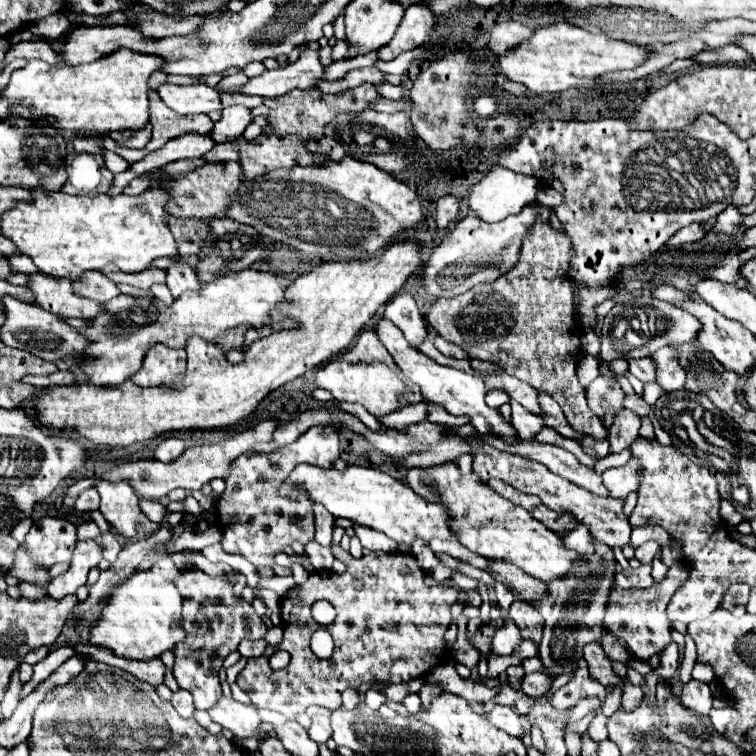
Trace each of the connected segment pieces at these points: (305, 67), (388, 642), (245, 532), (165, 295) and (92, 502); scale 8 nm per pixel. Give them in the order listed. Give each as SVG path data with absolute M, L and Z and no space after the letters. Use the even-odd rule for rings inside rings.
M307 50L299 56L297 62L279 66L277 70L267 70L261 76L249 78L245 86L229 92L277 98L287 94L293 88L301 88L301 90L313 88L317 82L323 80L323 74L325 74L325 66L319 60L319 52Z
M365 552L359 562L353 562L347 568L347 572L329 574L329 576L313 574L307 580L307 584L295 586L283 596L281 620L283 620L285 636L283 636L281 644L267 646L265 654L259 658L249 658L247 666L237 676L237 684L241 686L243 692L247 692L247 696L251 698L251 702L257 708L281 712L281 698L283 698L283 714L289 710L295 710L295 708L307 708L311 704L323 706L329 710L337 710L341 706L341 694L347 688L359 688L363 684L371 684L371 682L405 684L417 676L423 676L425 672L431 672L431 668L437 668L437 664L443 664L451 656L451 650L445 646L443 636L445 636L449 624L453 623L451 608L457 602L458 596L459 590L451 590L451 588L443 588L443 586L427 586L425 572L419 568L413 554L407 554L407 552ZM355 582L361 582L363 586L357 590ZM321 598L327 598L337 610L335 622L325 626L325 630L329 630L335 640L335 652L327 660L317 658L309 648L311 634L315 632L315 628L319 628L319 624L315 624L313 620L311 620L311 624L303 624L303 626L297 624L299 608L301 610L311 608L311 600L321 600ZM281 648L287 648L287 652L291 654L291 662L285 670L273 672L269 668L269 656L273 654L273 650L281 650Z
M313 426L295 442L285 444L275 452L259 452L237 458L225 478L227 488L215 504L223 528L223 550L241 556L245 552L257 550L273 550L273 554L279 554L293 542L311 542L315 538L313 502L309 502L309 498L297 498L297 502L293 502L291 498L279 498L277 486L285 482L285 478L297 464L307 462L315 466L333 466L337 458L339 438L331 426Z
M155 284L155 286L151 288L151 292L153 292L153 296L159 298L165 306L171 306L171 304L175 302L173 296L171 296L171 292L169 292L169 288L167 288L165 284Z
M91 486L87 490L83 490L75 502L75 512L79 514L87 514L89 510L97 510L99 508L99 498L97 498L97 490Z

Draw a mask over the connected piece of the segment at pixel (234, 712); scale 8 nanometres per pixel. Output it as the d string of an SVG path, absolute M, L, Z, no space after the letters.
M221 698L215 708L209 710L213 722L221 724L223 728L231 730L237 738L251 738L257 736L259 742L265 742L269 736L259 730L263 724L253 704L241 704L233 698Z

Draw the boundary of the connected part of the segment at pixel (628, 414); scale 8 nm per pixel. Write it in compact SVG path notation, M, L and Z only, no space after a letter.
M619 410L617 418L613 420L609 432L611 452L621 452L623 448L631 446L639 438L639 416L631 410Z

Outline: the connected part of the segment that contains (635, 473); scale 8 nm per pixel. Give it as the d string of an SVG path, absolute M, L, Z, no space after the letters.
M629 458L629 462L621 468L609 468L607 472L603 472L603 484L609 488L613 498L627 498L627 494L637 490L639 480L641 474L637 458Z

